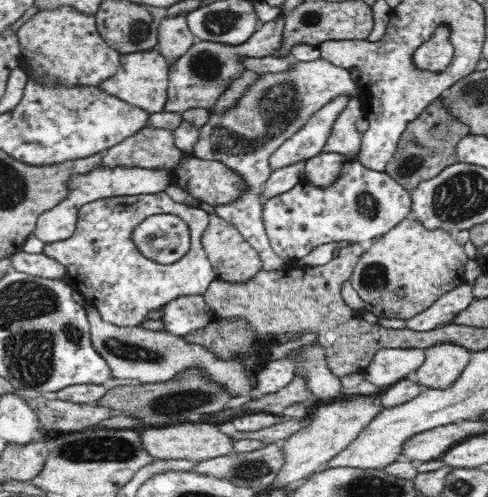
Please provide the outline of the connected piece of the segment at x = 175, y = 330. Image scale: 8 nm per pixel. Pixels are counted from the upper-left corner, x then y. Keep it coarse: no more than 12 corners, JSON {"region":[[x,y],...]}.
{"region":[[180,296],[162,310],[166,331],[181,337],[218,317],[203,296]]}

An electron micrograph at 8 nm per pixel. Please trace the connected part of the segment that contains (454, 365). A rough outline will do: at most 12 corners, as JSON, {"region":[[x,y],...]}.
{"region":[[457,344],[425,349],[411,374],[424,390],[448,390],[471,352]]}

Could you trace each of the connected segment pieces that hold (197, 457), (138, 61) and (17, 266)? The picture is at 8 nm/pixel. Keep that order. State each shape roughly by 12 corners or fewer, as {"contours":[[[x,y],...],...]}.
{"contours":[[[214,421],[151,427],[142,443],[162,460],[200,462],[234,452]],[[156,48],[121,54],[103,90],[166,112],[170,61]],[[20,250],[9,259],[12,270],[64,279],[65,269],[43,252]]]}

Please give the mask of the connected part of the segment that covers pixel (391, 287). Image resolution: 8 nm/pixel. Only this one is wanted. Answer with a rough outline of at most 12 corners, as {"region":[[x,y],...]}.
{"region":[[404,219],[350,278],[378,317],[408,320],[464,283],[451,233]]}

